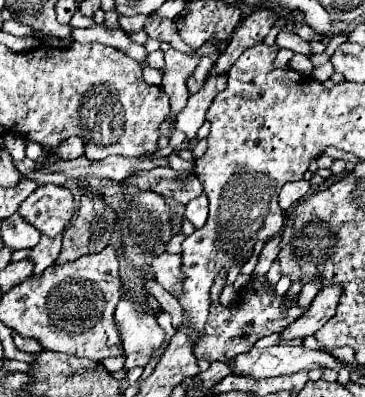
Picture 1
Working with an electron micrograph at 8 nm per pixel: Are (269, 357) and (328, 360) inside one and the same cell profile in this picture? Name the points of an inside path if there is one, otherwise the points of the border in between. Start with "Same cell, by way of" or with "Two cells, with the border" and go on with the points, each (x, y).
Same cell, by way of (272, 370), (298, 360)

